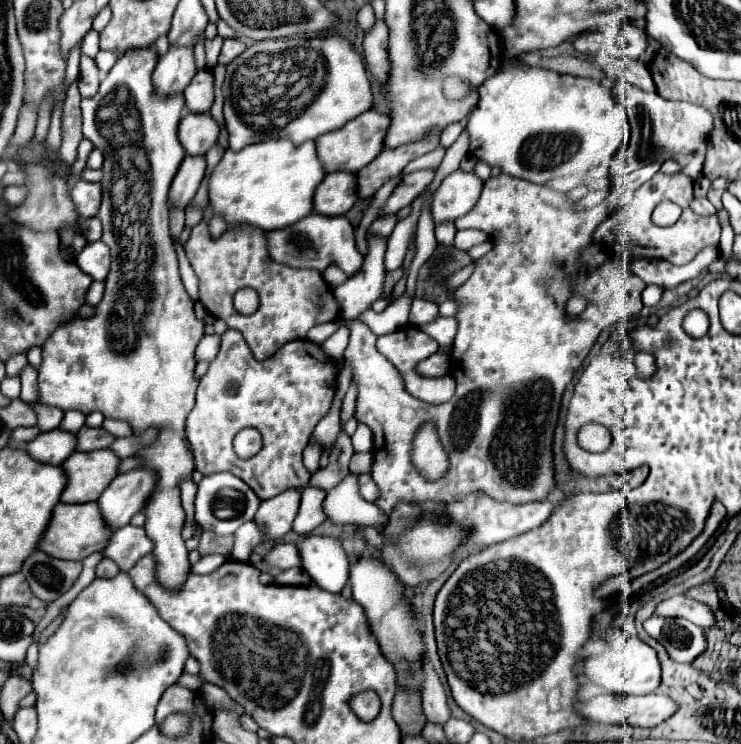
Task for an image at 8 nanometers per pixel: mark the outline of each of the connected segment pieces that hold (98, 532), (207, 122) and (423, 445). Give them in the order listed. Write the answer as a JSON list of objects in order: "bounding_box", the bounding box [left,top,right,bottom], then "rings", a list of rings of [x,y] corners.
[{"bounding_box":[38,503,110,561],"rings":[[[58,503],[52,511],[50,525],[38,543],[38,551],[44,551],[56,559],[72,559],[82,561],[84,557],[92,555],[94,551],[102,551],[108,545],[110,531],[98,511],[96,503],[82,503],[82,505],[66,505]]]},{"bounding_box":[178,113,218,155],"rings":[[[188,113],[180,119],[178,141],[190,155],[204,155],[218,139],[218,123],[208,113]]]},{"bounding_box":[411,421,450,481],"rings":[[[424,421],[416,429],[416,435],[412,441],[411,460],[416,471],[426,481],[438,481],[446,477],[450,469],[450,459],[438,437],[436,423]]]}]

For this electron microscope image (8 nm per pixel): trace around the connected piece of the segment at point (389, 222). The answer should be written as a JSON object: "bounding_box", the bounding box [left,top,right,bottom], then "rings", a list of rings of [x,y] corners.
{"bounding_box":[368,214,397,238],"rings":[[[396,214],[386,217],[378,218],[368,229],[368,233],[371,235],[380,235],[381,237],[388,238],[392,233],[397,223]]]}

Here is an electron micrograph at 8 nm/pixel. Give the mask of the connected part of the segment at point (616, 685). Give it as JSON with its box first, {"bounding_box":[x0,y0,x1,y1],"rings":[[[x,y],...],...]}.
{"bounding_box":[582,627,660,695],"rings":[[[608,627],[604,631],[604,643],[608,643],[608,651],[590,655],[584,659],[582,675],[586,681],[596,683],[608,693],[622,693],[622,695],[646,695],[656,691],[660,683],[660,665],[656,659],[656,651],[646,645],[640,637],[626,633],[620,627]]]}

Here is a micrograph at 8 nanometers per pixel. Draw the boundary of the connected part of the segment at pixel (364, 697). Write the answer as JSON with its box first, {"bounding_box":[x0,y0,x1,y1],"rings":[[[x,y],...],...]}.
{"bounding_box":[350,691,380,721],"rings":[[[366,691],[366,693],[352,697],[350,707],[362,721],[372,721],[380,713],[380,699],[376,693]]]}

